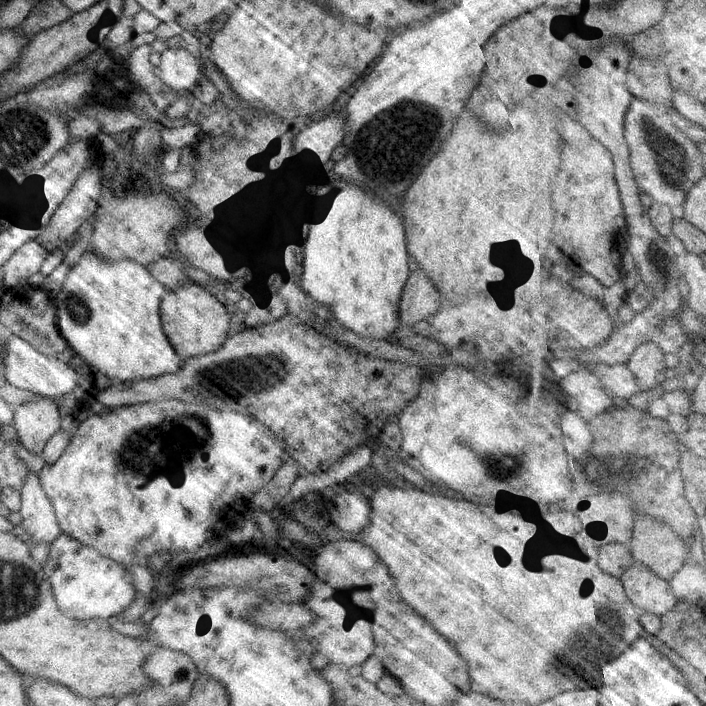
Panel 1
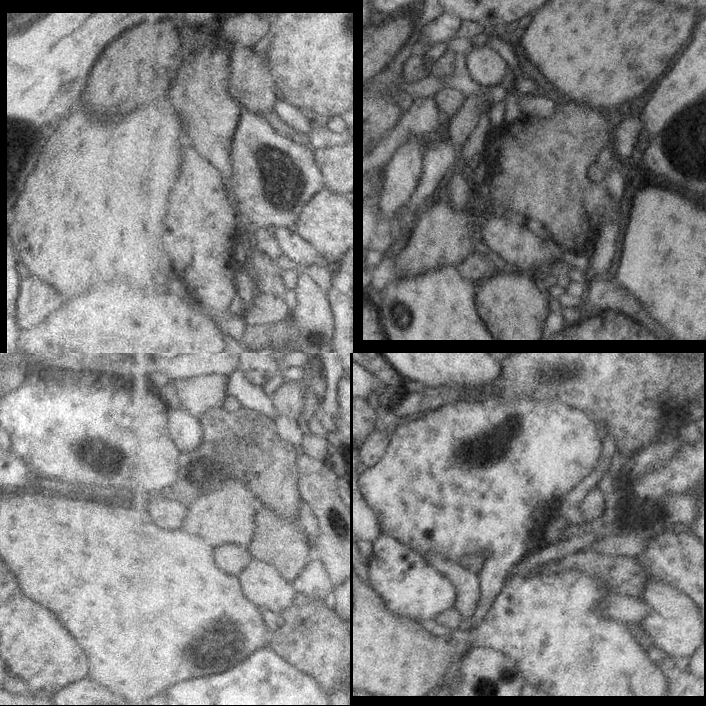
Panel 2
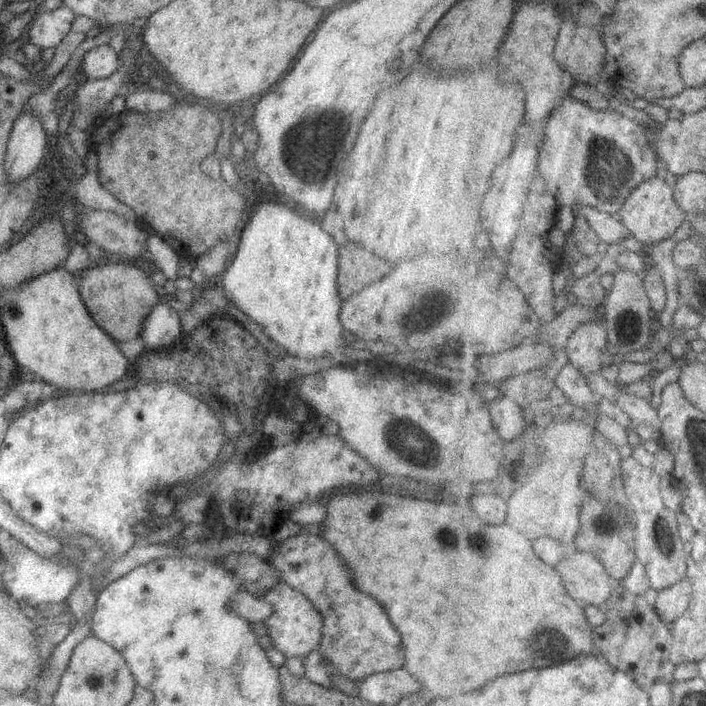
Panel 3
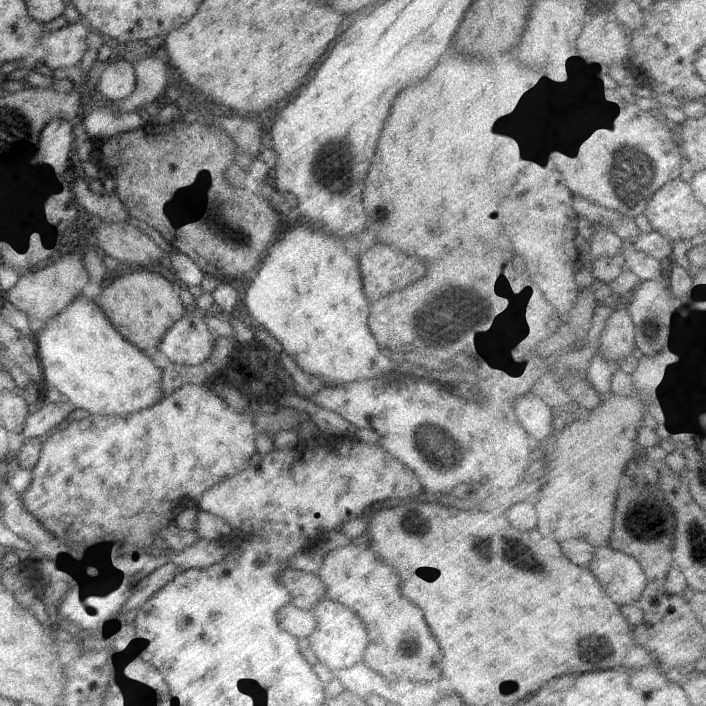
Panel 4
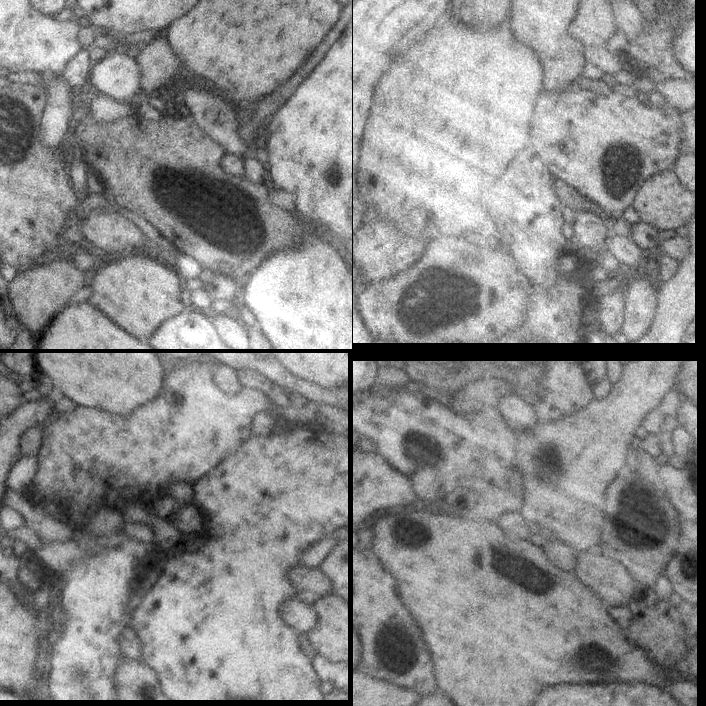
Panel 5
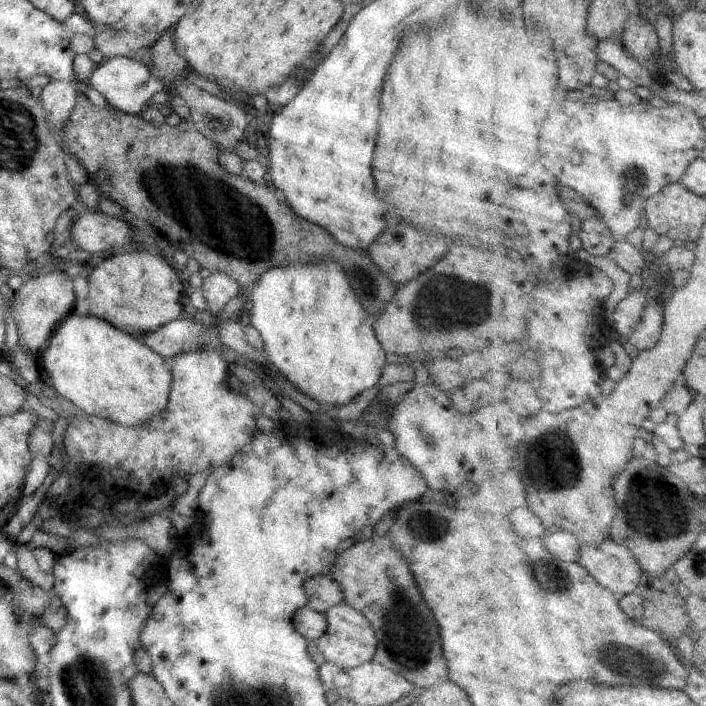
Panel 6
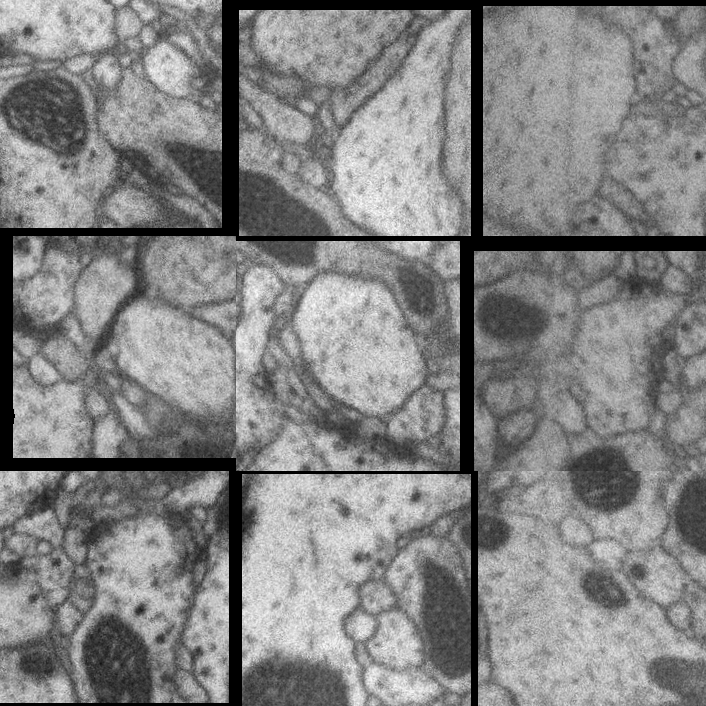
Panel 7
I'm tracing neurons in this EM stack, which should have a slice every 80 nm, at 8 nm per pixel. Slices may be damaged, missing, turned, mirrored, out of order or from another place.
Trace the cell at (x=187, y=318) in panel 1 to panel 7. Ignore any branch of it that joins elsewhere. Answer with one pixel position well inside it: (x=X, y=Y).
(x=199, y=263)

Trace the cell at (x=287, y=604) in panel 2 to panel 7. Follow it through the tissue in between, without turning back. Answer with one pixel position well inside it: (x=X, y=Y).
(x=657, y=574)

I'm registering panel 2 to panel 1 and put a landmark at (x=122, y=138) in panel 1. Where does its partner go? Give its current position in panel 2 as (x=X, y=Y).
(x=433, y=138)

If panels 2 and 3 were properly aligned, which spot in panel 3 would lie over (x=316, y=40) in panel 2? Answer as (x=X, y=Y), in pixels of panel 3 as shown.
(x=644, y=27)

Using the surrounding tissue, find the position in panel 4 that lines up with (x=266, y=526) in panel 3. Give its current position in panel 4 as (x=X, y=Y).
(x=301, y=539)

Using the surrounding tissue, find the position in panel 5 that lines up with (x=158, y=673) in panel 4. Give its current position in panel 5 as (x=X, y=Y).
(x=153, y=667)

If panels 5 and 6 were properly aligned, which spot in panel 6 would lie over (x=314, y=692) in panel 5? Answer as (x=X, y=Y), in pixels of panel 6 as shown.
(x=319, y=698)

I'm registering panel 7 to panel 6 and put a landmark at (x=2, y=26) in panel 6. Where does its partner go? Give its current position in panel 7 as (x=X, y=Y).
(x=55, y=4)

